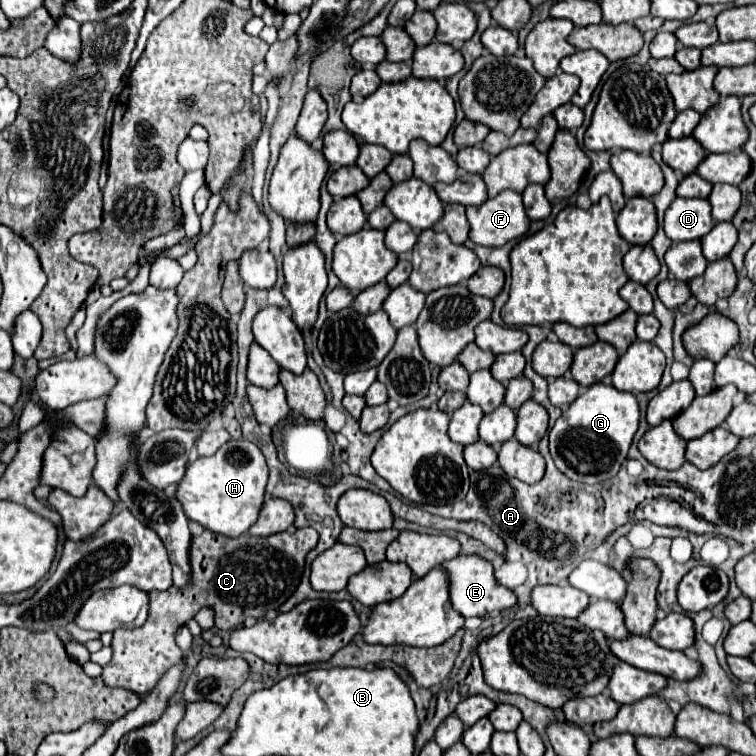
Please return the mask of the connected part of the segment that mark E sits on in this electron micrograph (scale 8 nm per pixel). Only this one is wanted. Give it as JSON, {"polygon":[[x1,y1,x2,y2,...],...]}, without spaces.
{"polygon":[[460,554,458,558,442,564,442,568,450,576,450,600,456,612,460,612,464,618,478,616,484,618,486,614,492,614,494,610,508,610,516,606,516,594,504,586,500,586,494,578,492,564,480,556,468,556]]}

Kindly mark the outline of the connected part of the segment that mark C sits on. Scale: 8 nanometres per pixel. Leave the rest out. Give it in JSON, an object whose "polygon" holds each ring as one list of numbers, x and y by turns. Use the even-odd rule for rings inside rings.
{"polygon":[[294,528,286,530,282,534,272,534,268,538,260,536,250,536,242,534,238,538,226,538,216,532,204,530,200,536,192,538,192,548,190,548,190,564,192,564,192,584,186,588,168,588,164,592,152,590,150,592,150,616,142,628,134,630,116,630,112,638,112,660,104,666,102,680,108,688,124,688,134,694,148,694,160,676,174,664,182,660,182,652,174,642,174,634,180,626,184,626,188,620,196,616,200,608,212,608,214,610,214,626,218,630,232,630,238,628,246,616,252,618,264,618,266,612,278,610,298,588,302,572,304,572,304,562,306,554,318,544,318,534,314,528]]}

